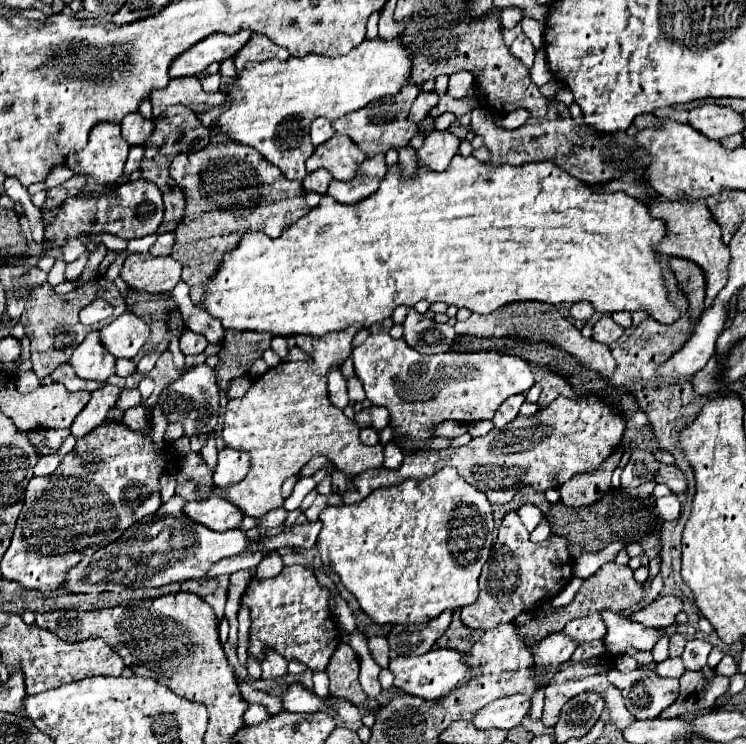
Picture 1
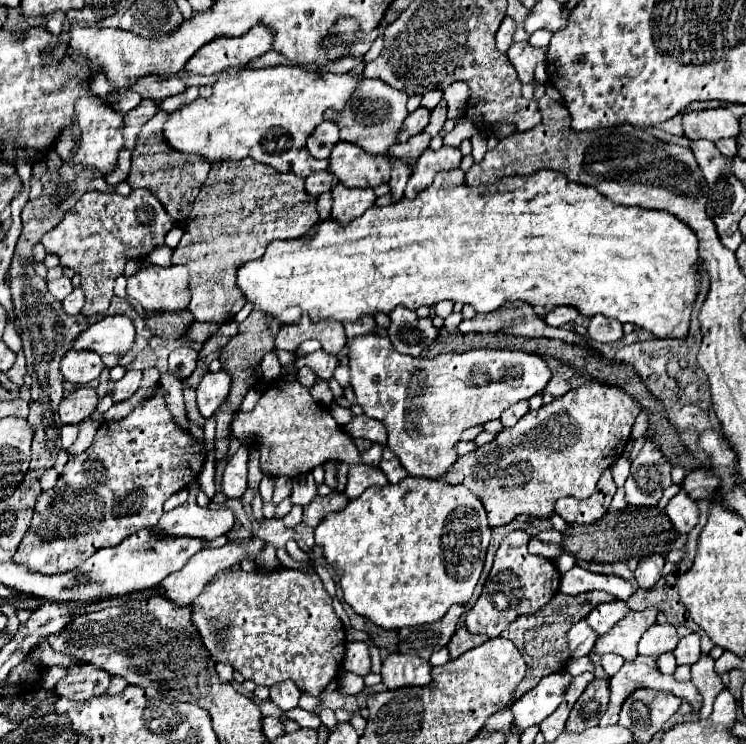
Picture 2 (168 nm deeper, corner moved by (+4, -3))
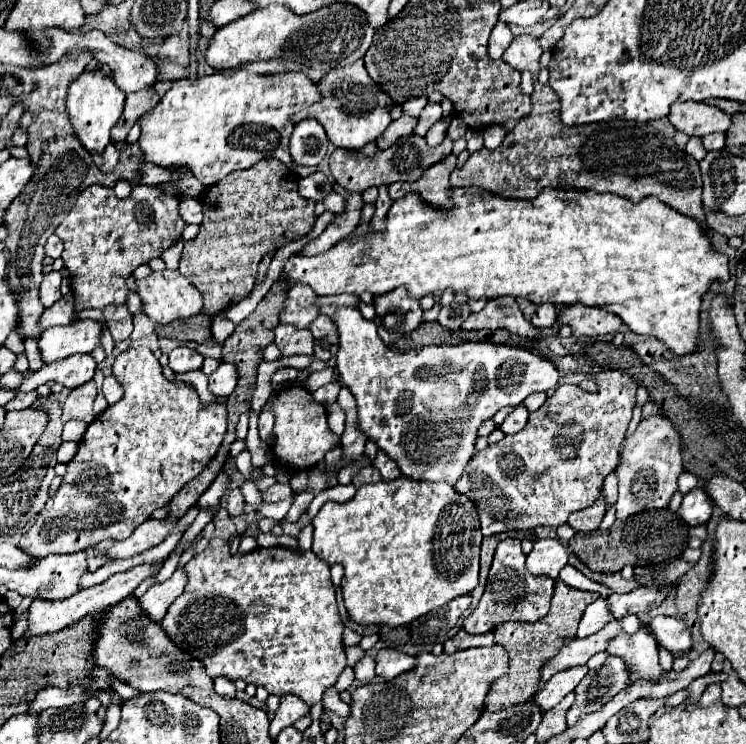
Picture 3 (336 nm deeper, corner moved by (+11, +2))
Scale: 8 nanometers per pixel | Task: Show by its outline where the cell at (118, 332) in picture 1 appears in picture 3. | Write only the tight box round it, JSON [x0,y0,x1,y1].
[40,319,102,361]

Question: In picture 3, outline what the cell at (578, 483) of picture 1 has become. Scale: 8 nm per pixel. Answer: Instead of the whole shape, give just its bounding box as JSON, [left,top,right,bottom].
[568,491,606,533]

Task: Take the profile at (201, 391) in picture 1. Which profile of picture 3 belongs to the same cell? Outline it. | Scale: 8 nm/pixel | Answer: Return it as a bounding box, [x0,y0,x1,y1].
[208,363,238,397]

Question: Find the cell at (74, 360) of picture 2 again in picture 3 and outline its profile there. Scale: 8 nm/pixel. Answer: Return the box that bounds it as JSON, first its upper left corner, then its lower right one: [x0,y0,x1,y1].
[18,355,96,391]

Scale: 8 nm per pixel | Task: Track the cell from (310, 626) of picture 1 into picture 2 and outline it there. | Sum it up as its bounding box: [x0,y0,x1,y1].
[191,566,347,696]

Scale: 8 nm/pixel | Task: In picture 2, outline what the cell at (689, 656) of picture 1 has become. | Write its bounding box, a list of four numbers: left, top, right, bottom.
[691,656,727,720]

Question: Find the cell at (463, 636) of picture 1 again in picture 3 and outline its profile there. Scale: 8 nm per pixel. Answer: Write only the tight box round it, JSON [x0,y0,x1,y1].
[444,629,494,653]

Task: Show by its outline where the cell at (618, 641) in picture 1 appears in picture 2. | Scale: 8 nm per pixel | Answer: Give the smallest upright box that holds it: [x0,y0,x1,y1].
[639,624,679,656]

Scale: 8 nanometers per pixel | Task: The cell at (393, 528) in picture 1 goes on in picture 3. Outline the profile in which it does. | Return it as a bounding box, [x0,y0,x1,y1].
[312,475,482,625]

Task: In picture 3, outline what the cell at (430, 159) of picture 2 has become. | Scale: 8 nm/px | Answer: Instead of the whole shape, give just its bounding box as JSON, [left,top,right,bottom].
[388,153,456,209]

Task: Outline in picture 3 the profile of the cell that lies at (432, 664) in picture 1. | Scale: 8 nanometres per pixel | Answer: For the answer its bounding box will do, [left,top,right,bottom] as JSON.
[376,649,416,681]

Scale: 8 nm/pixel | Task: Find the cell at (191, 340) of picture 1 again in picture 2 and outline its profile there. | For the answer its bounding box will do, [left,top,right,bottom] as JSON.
[169,346,197,380]

